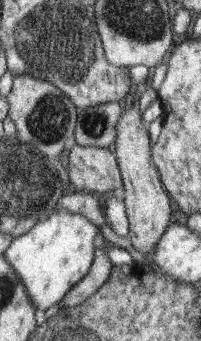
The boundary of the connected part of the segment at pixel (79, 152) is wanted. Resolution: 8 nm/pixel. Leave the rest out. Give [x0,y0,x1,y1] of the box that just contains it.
[68,145,123,193]

